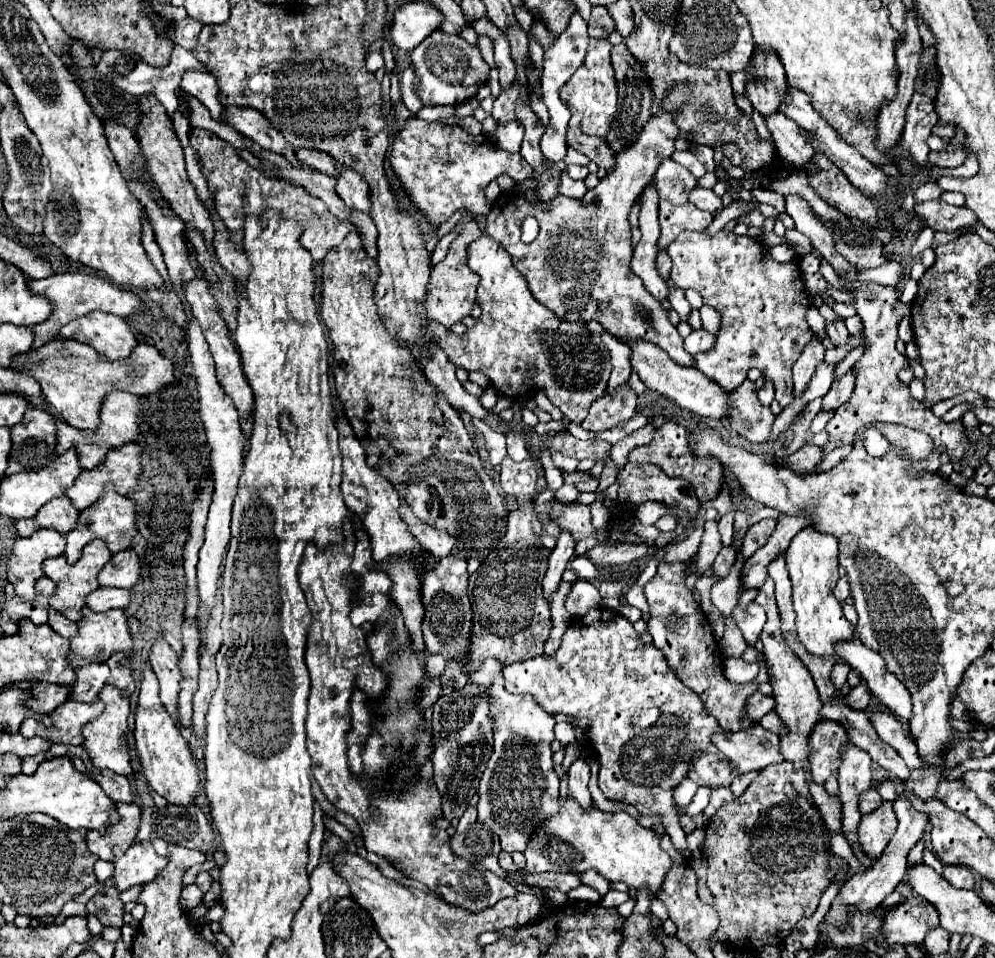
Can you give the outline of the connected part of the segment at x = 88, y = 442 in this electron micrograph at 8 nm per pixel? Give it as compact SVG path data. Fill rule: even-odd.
M111 391L111 395L107 395L107 399L103 399L103 407L101 407L101 425L97 429L75 429L63 421L55 421L57 423L57 445L55 445L55 453L61 455L67 449L75 449L79 455L79 463L83 469L95 469L105 461L105 455L109 451L109 447L121 447L129 441L137 441L139 439L139 423L137 423L137 415L139 415L139 399L131 393L123 393L123 391Z

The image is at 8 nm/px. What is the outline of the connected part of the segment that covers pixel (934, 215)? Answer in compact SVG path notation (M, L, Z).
M941 199L915 203L915 213L923 215L923 223L927 223L927 227L931 227L933 231L945 231L945 233L977 223L977 217L973 215L973 211L969 211L967 207L947 205Z

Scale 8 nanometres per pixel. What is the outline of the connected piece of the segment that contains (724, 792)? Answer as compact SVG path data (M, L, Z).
M719 787L719 789L711 789L711 799L709 799L709 805L705 807L705 815L707 817L713 817L715 815L715 811L723 805L723 803L729 803L729 801L733 801L735 797L733 797L733 793L731 793L731 789L729 787Z

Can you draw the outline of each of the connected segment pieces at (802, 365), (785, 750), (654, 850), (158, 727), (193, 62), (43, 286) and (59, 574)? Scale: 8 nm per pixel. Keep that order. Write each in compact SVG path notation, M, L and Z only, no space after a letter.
M813 337L813 341L805 345L801 357L799 357L797 363L793 365L795 397L799 397L799 395L805 391L805 387L807 387L811 375L815 373L817 363L819 363L823 357L825 357L825 347L821 345L821 339L819 339L819 337Z
M767 577L767 583L761 587L755 603L759 603L765 611L767 611L767 623L763 627L763 633L761 633L761 639L763 639L763 655L765 655L765 663L767 663L767 673L771 677L771 685L773 685L773 691L775 691L775 701L777 701L777 707L775 707L775 713L779 717L783 717L787 729L789 729L789 735L781 737L781 755L785 761L793 763L795 771L791 775L791 785L795 785L795 791L799 795L803 795L807 801L811 801L813 805L813 799L811 799L811 793L809 793L809 775L805 773L805 763L809 761L807 759L807 743L809 743L809 737L811 737L811 731L815 729L815 725L821 721L821 707L823 703L819 701L819 695L817 695L817 687L811 679L811 673L803 667L801 659L791 651L791 647L787 647L785 639L783 639L783 631L779 627L779 609L777 609L777 603L775 603L775 595L773 595L773 583L771 583L771 577Z
M571 795L559 797L559 811L551 817L545 819L537 829L535 835L531 835L531 843L527 845L525 851L525 871L529 873L543 873L543 871L557 871L557 873L571 873L571 871L587 871L587 869L597 869L607 881L611 883L625 883L627 887L649 887L653 893L661 889L661 883L671 867L671 857L659 847L659 835L651 829L641 827L629 813L617 811L617 813L603 813L595 805L589 809L583 809Z
M145 663L143 667L143 679L139 687L139 705L135 711L135 749L137 757L143 769L143 775L147 783L163 795L169 803L179 803L179 805L191 805L197 791L199 791L199 771L197 771L197 761L183 739L179 727L175 725L175 719L169 717L167 709L163 707L159 699L159 687L157 687L157 677L151 671L151 665Z
M175 45L171 61L167 67L151 67L147 63L137 63L137 67L121 77L121 75L109 75L109 79L123 91L131 95L155 95L155 99L167 109L167 115L173 115L171 107L177 107L177 95L175 89L181 83L181 77L187 69L199 69L207 71L193 55L191 51L185 51L181 45Z
M65 273L65 275L51 275L51 277L45 277L45 279L31 279L29 281L29 289L35 295L43 295L43 297L47 297L53 303L51 317L47 321L43 321L43 323L33 327L33 331L35 331L35 341L33 341L35 349L43 347L71 319L83 317L83 315L87 315L91 311L103 311L103 313L129 317L143 305L141 299L135 293L121 291L113 283L109 283L109 281L105 281L105 279L97 277L97 275L87 275L87 273Z
M93 539L91 543L87 543L87 547L83 547L81 559L79 559L77 563L73 563L73 565L69 565L63 555L61 555L61 557L55 557L55 559L45 559L45 561L43 561L43 571L45 571L45 575L47 575L51 581L55 581L55 585L57 585L55 593L53 593L51 599L49 599L49 605L51 605L53 609L57 609L61 615L65 615L67 619L79 621L79 617L81 617L79 611L81 611L81 607L85 605L85 597L87 597L91 591L99 589L97 575L99 575L99 571L103 569L103 565L105 565L109 559L111 559L111 551L107 549L107 545L105 545L101 539Z

